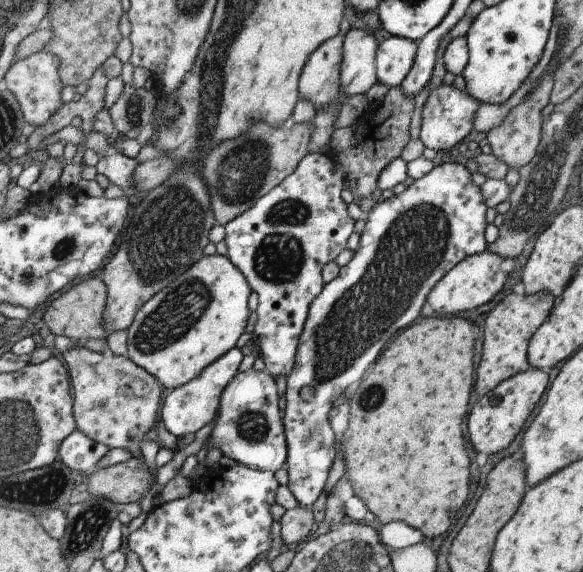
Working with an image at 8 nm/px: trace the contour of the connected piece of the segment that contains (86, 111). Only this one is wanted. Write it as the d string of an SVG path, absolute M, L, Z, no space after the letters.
M98 66L88 79L88 88L85 93L81 95L79 100L70 100L64 103L46 122L35 128L27 137L25 142L27 149L25 158L31 156L32 152L36 150L36 146L40 140L66 127L74 117L81 119L80 131L83 133L91 131L95 114L103 108L104 88L107 80L108 78L102 74L101 66Z

